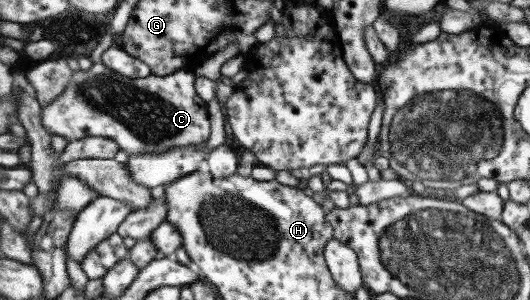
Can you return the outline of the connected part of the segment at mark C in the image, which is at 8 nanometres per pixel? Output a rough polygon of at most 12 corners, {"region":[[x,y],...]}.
{"region":[[101,61],[41,109],[69,142],[128,155],[202,144],[194,72],[133,79]]}

